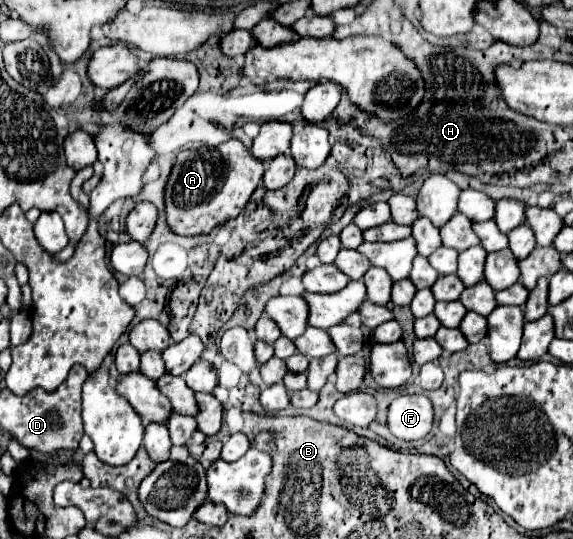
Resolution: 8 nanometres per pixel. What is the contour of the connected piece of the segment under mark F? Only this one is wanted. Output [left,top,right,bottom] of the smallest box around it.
[389,394,433,440]

